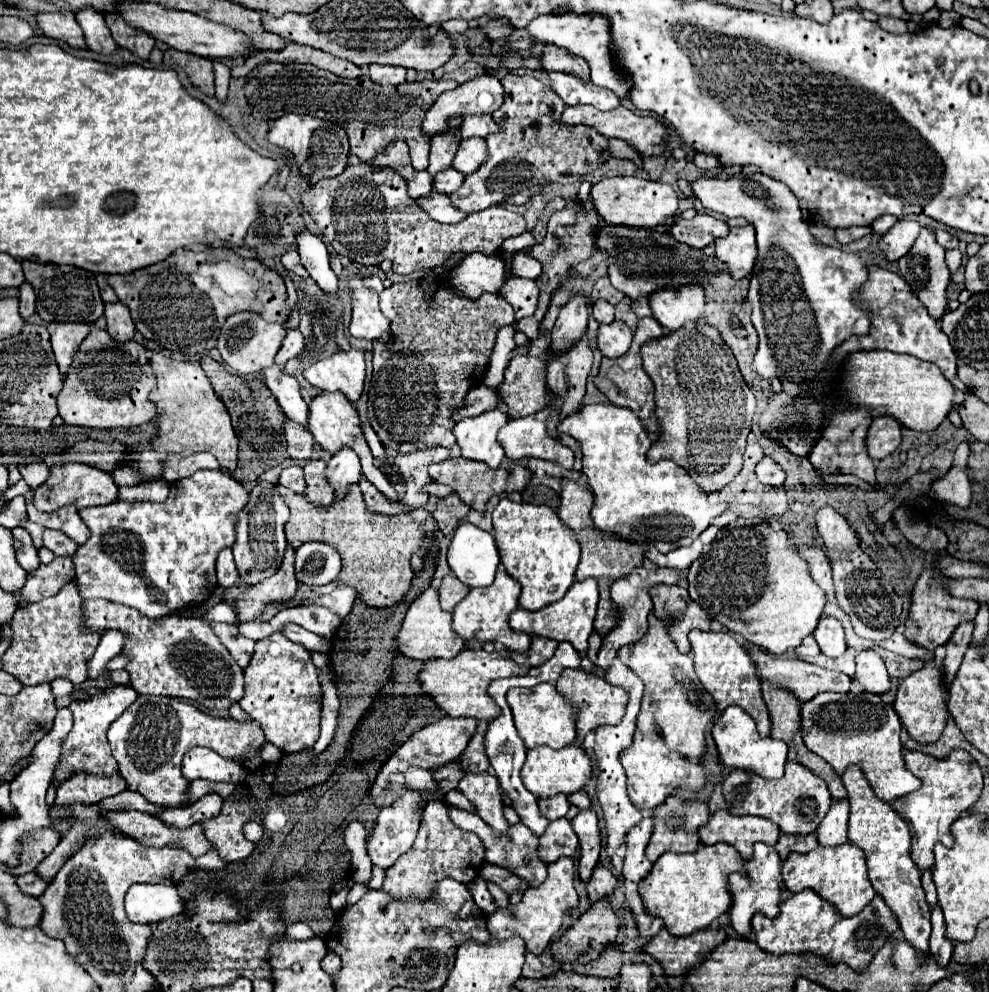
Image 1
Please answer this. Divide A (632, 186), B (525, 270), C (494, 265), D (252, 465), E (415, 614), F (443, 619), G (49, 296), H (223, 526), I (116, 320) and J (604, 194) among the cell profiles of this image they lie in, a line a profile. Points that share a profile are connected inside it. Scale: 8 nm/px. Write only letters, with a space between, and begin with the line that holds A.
A J
B
C
D
E F
G
H
I

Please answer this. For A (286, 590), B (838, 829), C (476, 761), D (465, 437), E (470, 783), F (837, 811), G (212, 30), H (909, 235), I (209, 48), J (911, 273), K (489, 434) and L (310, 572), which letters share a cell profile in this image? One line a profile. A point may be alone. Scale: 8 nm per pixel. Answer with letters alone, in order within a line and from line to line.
A
B F
C
D K
E
G I
H
J
L

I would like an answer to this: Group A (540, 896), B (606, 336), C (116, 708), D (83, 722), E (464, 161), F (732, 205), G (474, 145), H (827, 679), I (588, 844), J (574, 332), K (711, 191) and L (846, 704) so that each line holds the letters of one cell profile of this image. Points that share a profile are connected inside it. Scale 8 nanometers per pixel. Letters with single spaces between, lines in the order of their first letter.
A
B
C D
E G
F K
H
I
J
L

